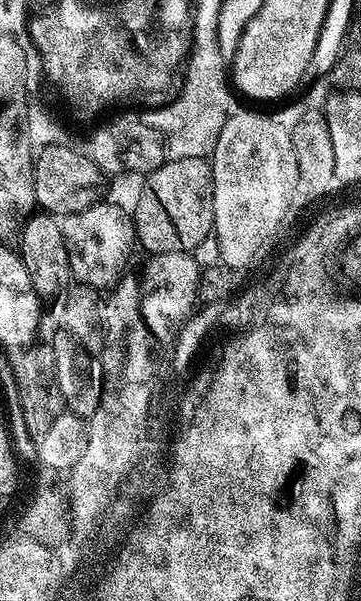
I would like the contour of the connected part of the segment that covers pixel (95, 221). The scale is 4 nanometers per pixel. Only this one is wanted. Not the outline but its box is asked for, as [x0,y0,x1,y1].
[59,201,136,289]

